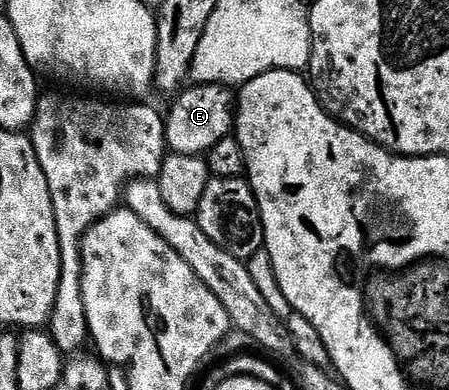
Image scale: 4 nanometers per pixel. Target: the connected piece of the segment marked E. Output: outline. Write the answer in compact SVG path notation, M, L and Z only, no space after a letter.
M196 83L193 89L185 88L183 92L175 98L176 101L169 107L168 113L164 117L164 143L173 153L190 155L198 157L206 155L218 143L218 139L226 139L234 129L234 117L230 112L230 106L233 104L234 97L223 84L220 83Z

